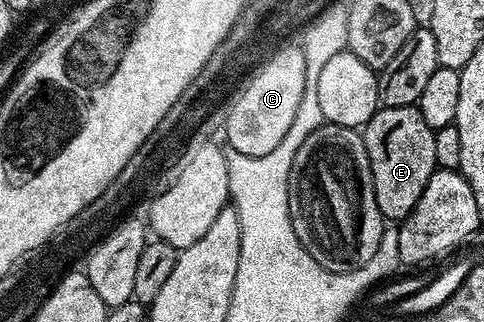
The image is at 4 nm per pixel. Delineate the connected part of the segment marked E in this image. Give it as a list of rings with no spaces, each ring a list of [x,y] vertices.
[[[379,107],[372,119],[364,125],[366,153],[376,190],[376,206],[383,221],[401,222],[416,206],[428,178],[438,168],[436,162],[435,129],[424,122],[417,107]]]

